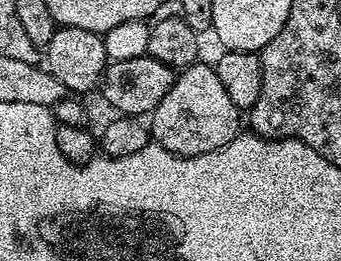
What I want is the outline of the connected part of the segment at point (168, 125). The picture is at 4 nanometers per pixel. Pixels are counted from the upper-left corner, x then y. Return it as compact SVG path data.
M195 63L175 76L172 87L148 121L149 136L162 148L181 157L195 157L223 149L240 132L240 110L228 99L213 64Z

